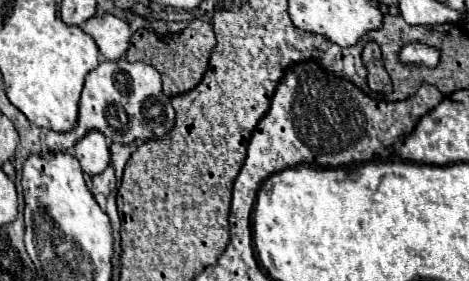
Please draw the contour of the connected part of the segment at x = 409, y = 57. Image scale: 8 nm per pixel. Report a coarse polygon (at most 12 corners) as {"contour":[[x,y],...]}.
{"contour":[[422,41],[402,45],[404,65],[434,67],[442,51]]}

